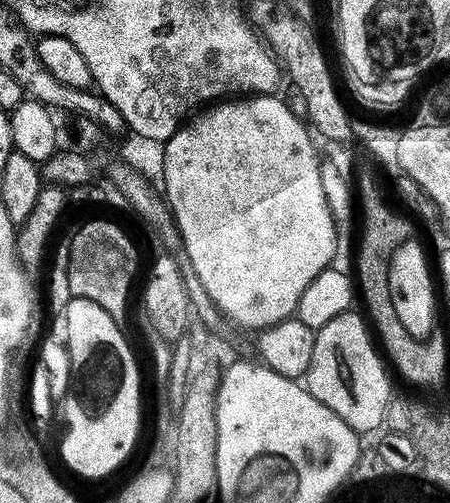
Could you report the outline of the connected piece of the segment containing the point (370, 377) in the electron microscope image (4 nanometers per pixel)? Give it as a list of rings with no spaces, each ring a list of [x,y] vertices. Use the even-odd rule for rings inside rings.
[[[347,310],[315,331],[315,353],[311,353],[311,365],[304,373],[303,386],[315,401],[327,405],[349,428],[364,433],[384,424],[385,415],[391,409],[391,398],[386,360],[377,347],[373,348],[375,339],[370,324],[364,319],[365,324],[355,312]]]

